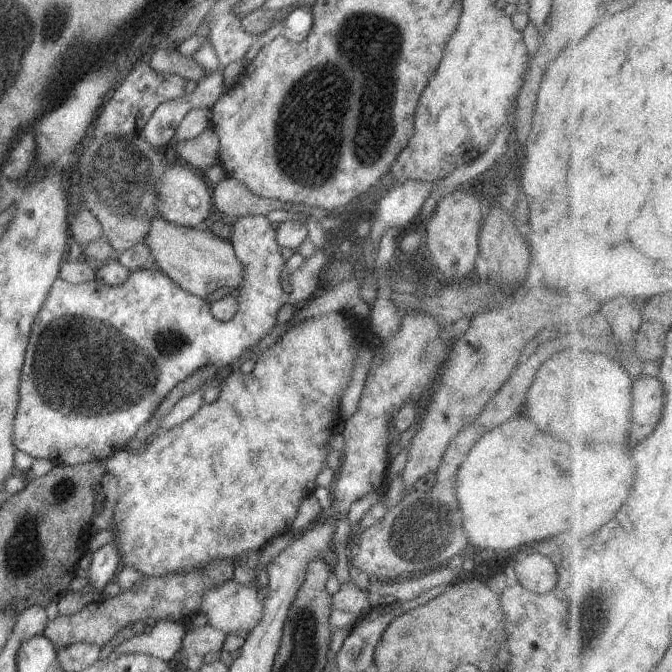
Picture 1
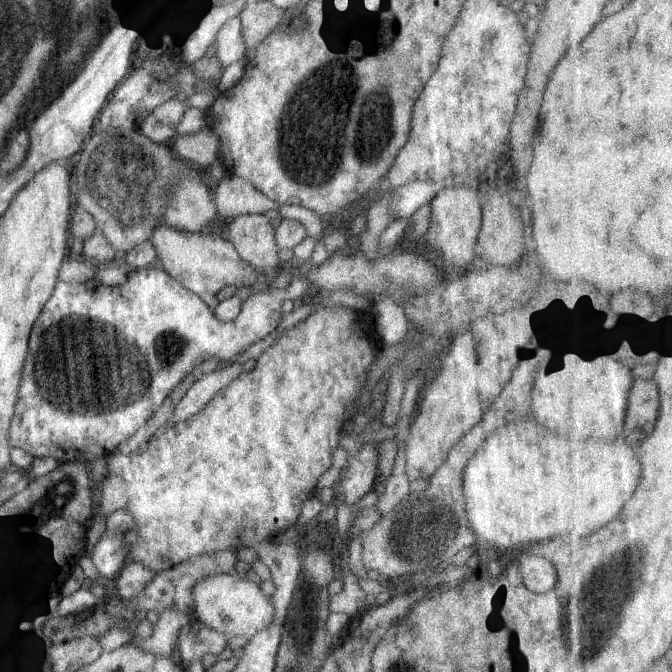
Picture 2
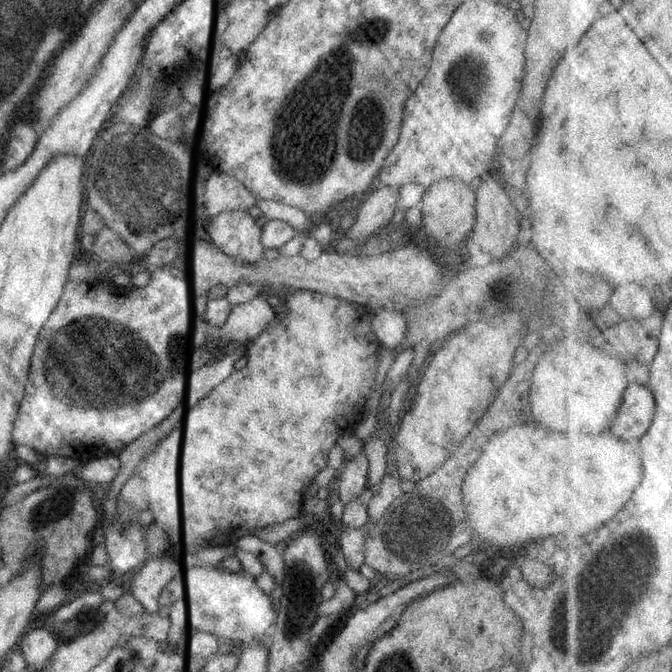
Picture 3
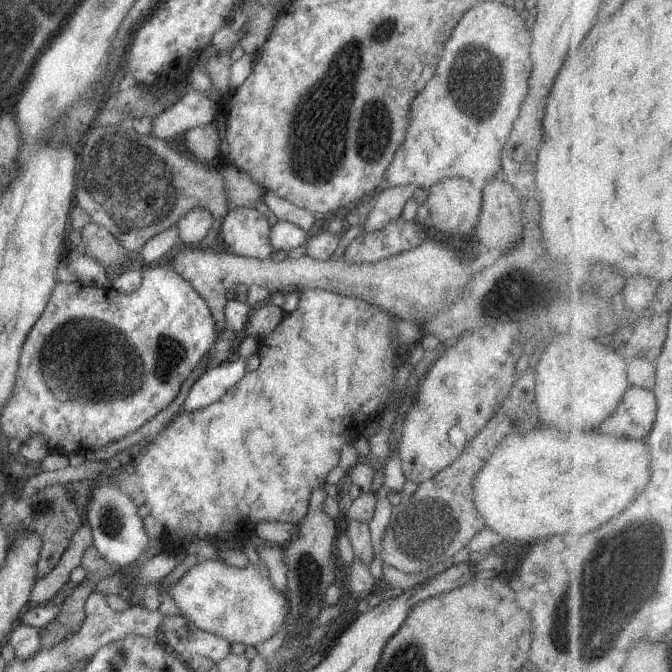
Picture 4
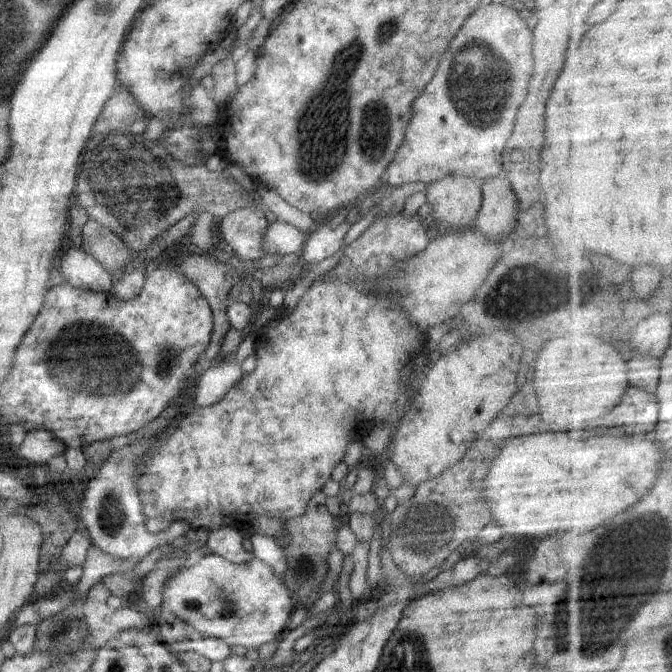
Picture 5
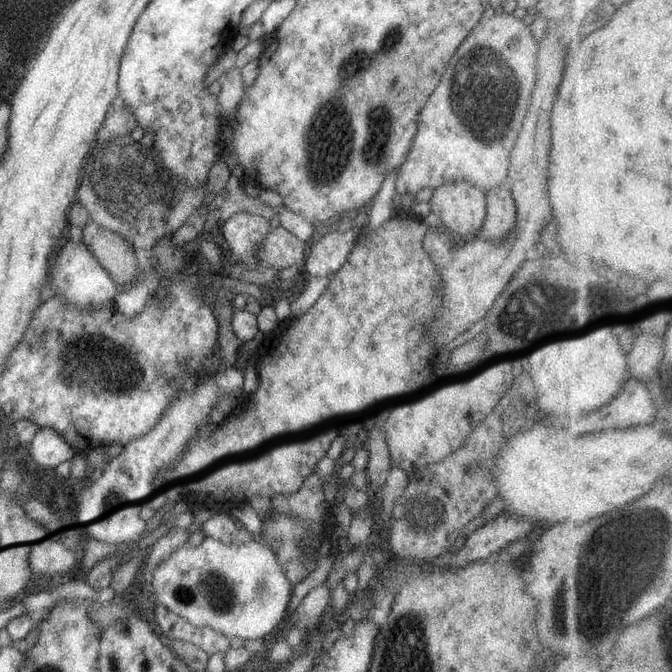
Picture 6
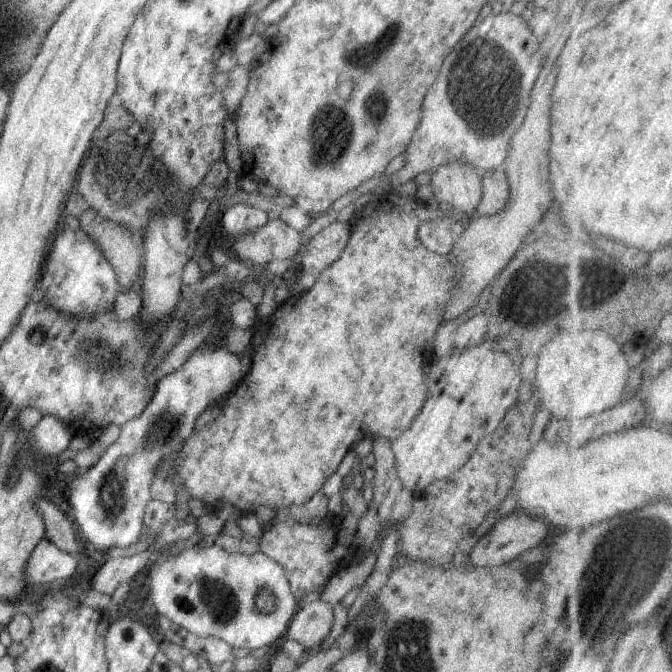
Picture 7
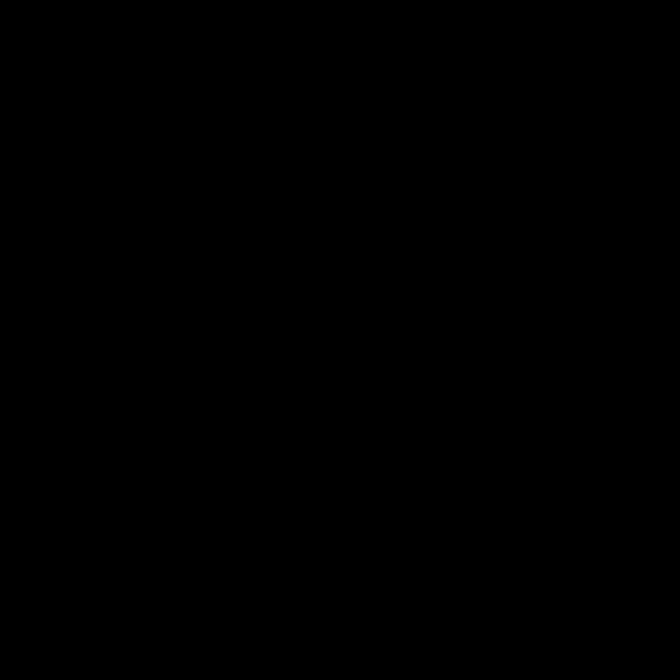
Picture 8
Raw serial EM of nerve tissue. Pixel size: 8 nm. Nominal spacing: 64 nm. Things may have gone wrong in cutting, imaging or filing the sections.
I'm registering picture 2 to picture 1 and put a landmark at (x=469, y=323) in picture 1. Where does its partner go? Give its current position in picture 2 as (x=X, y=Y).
(x=469, y=323)

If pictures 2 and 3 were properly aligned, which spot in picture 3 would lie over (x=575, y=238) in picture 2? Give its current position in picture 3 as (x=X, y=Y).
(x=571, y=238)

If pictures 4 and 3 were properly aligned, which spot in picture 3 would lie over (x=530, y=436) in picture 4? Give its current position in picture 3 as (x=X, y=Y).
(x=526, y=436)

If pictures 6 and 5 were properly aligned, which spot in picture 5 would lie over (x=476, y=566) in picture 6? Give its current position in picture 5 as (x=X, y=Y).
(x=479, y=576)

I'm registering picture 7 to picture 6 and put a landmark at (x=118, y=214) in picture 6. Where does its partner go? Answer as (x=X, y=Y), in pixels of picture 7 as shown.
(x=116, y=209)

